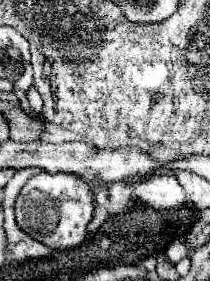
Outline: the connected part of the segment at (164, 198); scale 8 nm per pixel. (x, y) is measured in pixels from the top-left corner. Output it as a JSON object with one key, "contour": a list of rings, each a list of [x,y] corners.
{"contour":[[[170,174],[144,178],[142,182],[136,182],[132,188],[136,198],[140,198],[156,210],[176,210],[186,204],[184,190],[178,178]]]}

